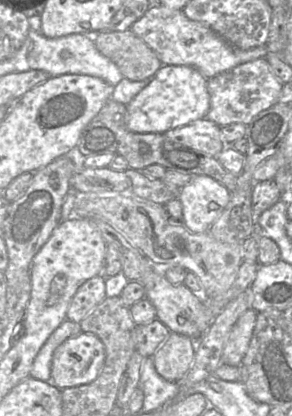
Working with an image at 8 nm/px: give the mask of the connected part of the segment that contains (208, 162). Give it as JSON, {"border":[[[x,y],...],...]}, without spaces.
{"border":[[[110,98],[98,114],[83,129],[77,148],[84,156],[112,153],[123,156],[131,169],[142,171],[145,167],[159,164],[168,170],[189,175],[206,175],[223,184],[230,192],[236,187],[237,176],[227,171],[216,157],[172,142],[164,133],[135,133],[126,126],[126,105]]]}

